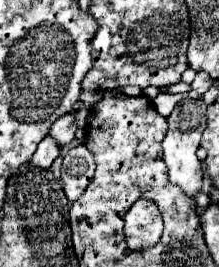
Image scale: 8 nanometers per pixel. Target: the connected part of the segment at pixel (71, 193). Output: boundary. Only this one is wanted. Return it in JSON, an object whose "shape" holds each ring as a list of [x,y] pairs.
{"shape":[[[85,146],[71,148],[63,156],[61,184],[69,202],[75,202],[85,192],[85,188],[93,180],[93,172],[95,172],[93,154]]]}

